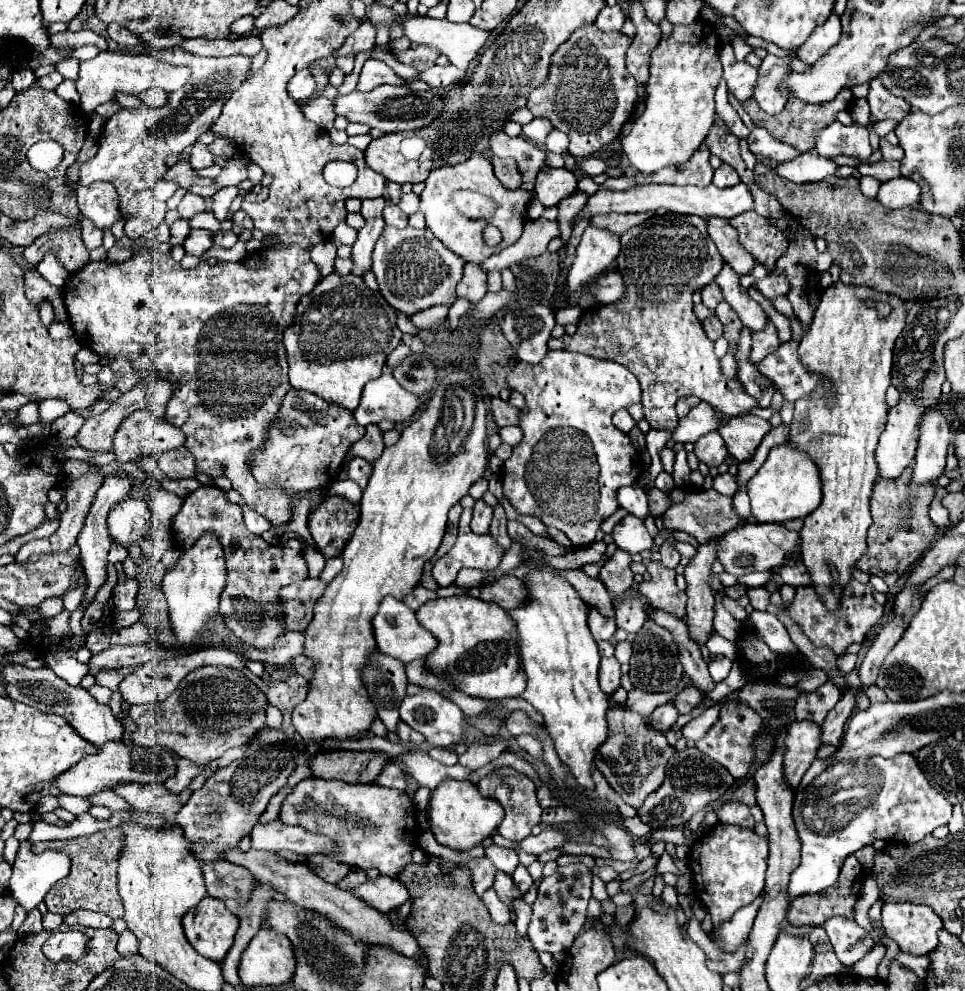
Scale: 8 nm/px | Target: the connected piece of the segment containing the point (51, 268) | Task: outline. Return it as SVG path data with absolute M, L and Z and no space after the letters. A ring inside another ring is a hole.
M48 252L46 258L40 262L40 266L36 266L36 270L38 270L52 286L64 288L64 284L68 282L68 272L58 264L54 252Z

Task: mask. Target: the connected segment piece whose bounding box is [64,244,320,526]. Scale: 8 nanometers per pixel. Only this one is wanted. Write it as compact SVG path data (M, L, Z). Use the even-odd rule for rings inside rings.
M278 244L260 250L258 254L246 256L244 262L218 262L216 266L200 262L190 270L174 262L170 254L142 250L122 264L110 264L106 260L86 264L64 288L64 304L70 326L82 346L88 346L104 358L124 356L130 360L138 380L154 376L156 380L172 382L172 398L166 404L164 418L184 432L184 446L196 460L196 472L210 478L228 478L246 506L260 512L270 524L280 526L290 520L280 512L286 500L284 492L256 484L248 468L248 452L260 448L264 432L276 420L280 404L290 390L282 334L292 324L300 298L310 294L318 280L320 272L310 260L310 252L296 244ZM242 306L244 314L238 314Z

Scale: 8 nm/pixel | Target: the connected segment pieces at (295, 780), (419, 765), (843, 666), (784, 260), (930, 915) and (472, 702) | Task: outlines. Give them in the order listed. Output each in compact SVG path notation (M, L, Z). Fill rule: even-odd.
M298 765L288 777L287 784L291 787L295 787L300 781L310 777L312 777L312 775L308 765Z
M414 752L414 754L404 754L400 756L402 766L406 766L406 772L414 776L414 780L420 786L428 786L430 790L434 790L442 778L450 776L456 780L469 780L470 773L467 768L455 764L453 766L444 766L436 760L432 760L426 752Z
M844 654L838 656L837 667L843 673L849 673L855 669L857 660L857 654Z
M792 224L790 230L796 232L796 242L792 242L786 254L776 262L776 274L786 274L792 290L788 300L802 324L812 320L812 314L820 302L818 288L818 272L816 272L816 246L814 236L802 228Z
M886 902L882 906L882 926L886 934L896 940L902 952L924 956L938 946L938 930L942 928L942 920L928 906Z
M460 690L448 692L448 694L444 694L444 696L448 696L454 704L458 704L460 710L462 710L466 716L478 716L478 714L486 712L488 708L500 704L500 702L490 702L490 700L482 700L482 698L472 698L472 696L468 696L468 694L460 692Z

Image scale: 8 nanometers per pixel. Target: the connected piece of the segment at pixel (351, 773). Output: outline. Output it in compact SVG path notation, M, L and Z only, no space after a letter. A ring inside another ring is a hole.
M338 750L338 752L328 752L312 758L308 762L312 768L312 774L316 778L326 778L326 780L344 780L348 784L372 784L376 782L376 776L390 764L390 756L384 752L376 750L366 750L366 752L348 752L348 750Z

